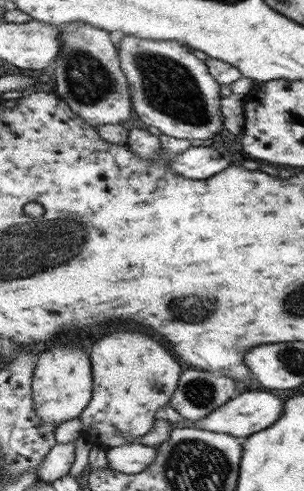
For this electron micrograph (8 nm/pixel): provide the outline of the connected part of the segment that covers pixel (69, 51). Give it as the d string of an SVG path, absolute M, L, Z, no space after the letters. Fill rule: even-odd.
M72 22L63 27L62 58L56 69L59 96L96 129L130 121L135 111L131 79L124 72L123 59L110 32L88 22Z

